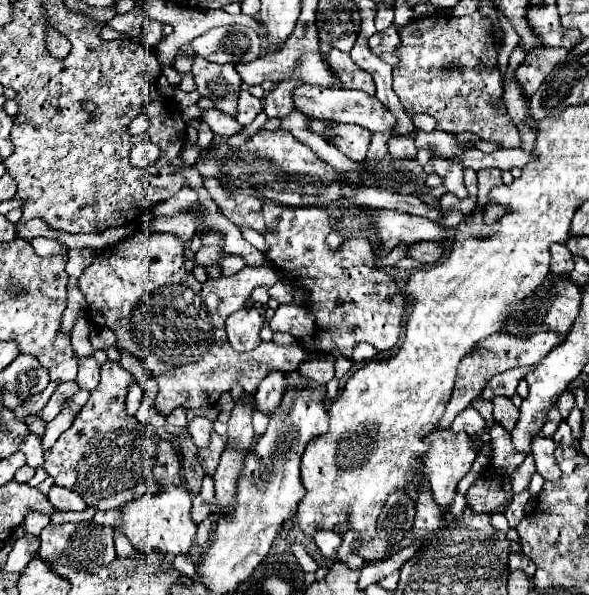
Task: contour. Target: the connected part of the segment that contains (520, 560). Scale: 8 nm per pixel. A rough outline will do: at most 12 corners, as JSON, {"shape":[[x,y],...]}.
{"shape":[[523,553],[509,555],[509,571],[533,577],[535,563]]}

